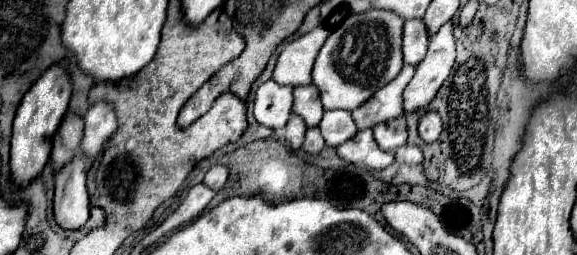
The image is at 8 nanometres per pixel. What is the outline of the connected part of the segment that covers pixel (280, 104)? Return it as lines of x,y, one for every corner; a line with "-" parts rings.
274,80
264,82
256,90
256,102
254,102
254,116
260,124
276,130
282,128
292,112
292,90
290,86
278,84

